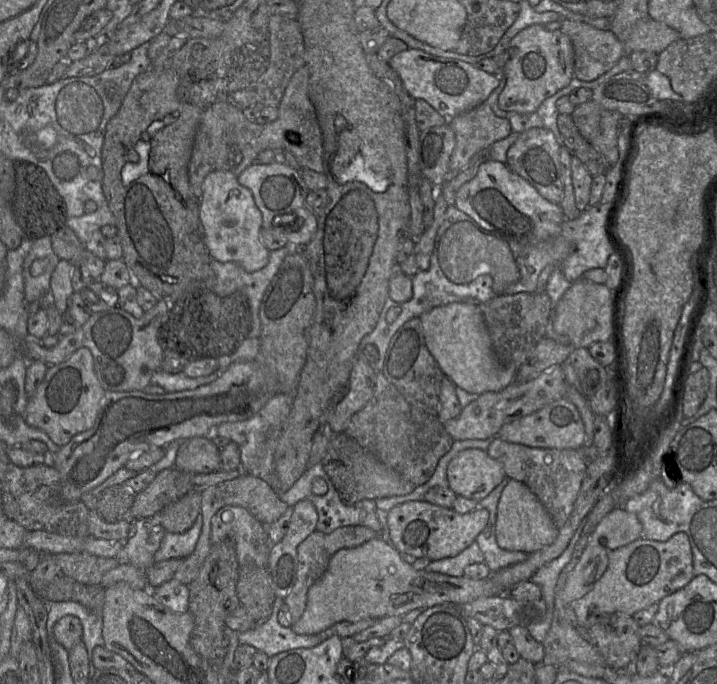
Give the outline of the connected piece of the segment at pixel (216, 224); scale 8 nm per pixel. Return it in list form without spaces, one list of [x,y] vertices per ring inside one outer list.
[[[217,170],[205,177],[202,197],[199,199],[199,218],[212,259],[234,262],[247,272],[258,271],[267,265],[270,251],[261,240],[261,211],[251,191],[241,186],[233,173]]]

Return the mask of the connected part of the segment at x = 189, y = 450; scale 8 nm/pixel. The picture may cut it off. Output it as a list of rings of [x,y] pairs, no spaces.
[[[194,437],[177,444],[174,467],[188,473],[220,470],[220,449],[211,437]]]

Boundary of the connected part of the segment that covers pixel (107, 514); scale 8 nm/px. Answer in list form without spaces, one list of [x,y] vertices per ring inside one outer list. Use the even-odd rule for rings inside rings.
[[[123,484],[105,488],[97,496],[96,511],[108,523],[129,518],[136,493]]]

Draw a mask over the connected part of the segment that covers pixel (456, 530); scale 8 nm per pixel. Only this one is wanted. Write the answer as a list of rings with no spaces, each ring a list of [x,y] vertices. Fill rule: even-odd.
[[[407,501],[394,506],[388,511],[387,524],[392,545],[400,552],[416,558],[426,557],[431,561],[454,557],[461,553],[476,540],[476,536],[486,527],[489,519],[489,511],[482,507],[459,514],[452,508],[444,508],[426,501]]]

